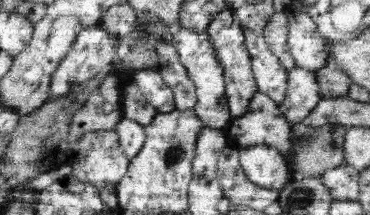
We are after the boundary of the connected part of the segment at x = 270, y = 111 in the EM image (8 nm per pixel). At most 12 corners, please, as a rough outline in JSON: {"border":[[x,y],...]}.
{"border":[[255,91],[243,115],[221,128],[238,150],[275,147],[287,159],[291,123]]}

